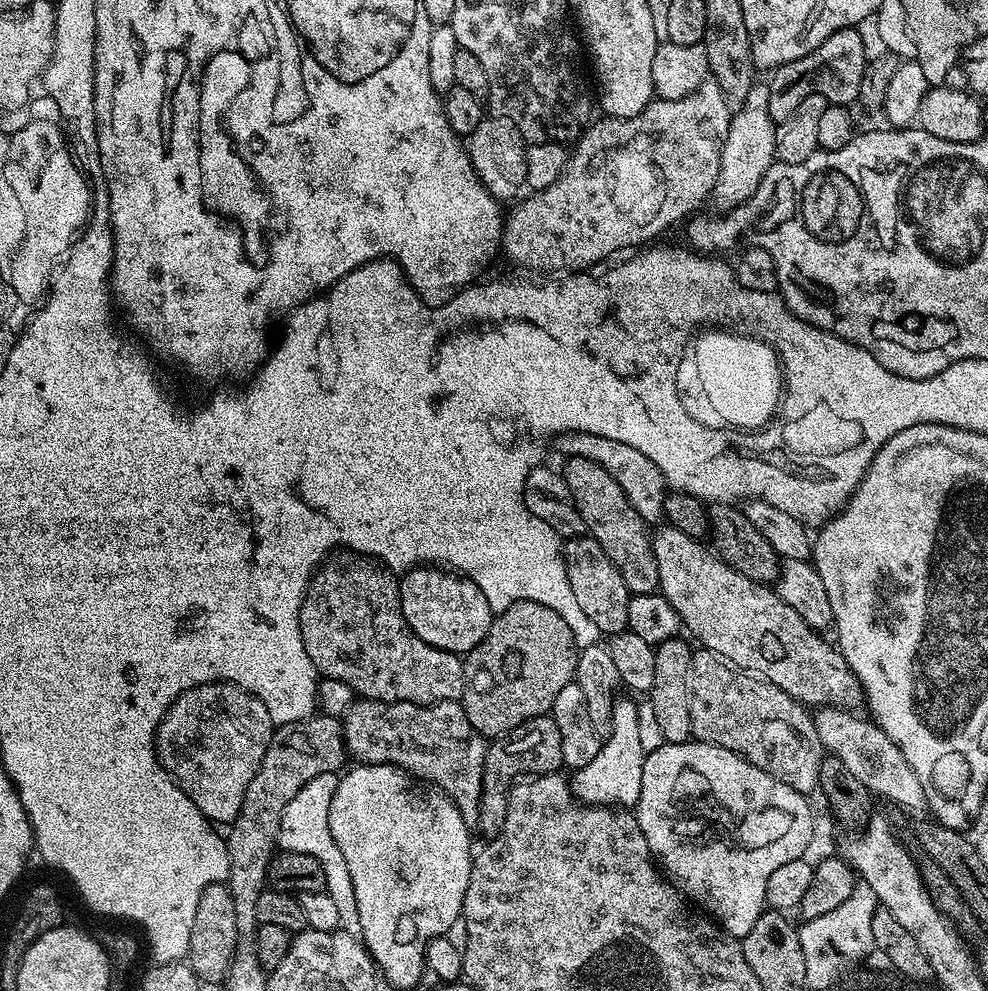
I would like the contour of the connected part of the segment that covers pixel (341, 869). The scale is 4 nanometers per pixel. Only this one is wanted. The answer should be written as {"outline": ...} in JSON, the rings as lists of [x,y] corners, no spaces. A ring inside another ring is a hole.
{"outline":[[[320,788],[320,792],[304,792],[304,796],[294,794],[282,814],[282,826],[284,841],[279,847],[285,852],[297,852],[298,854],[310,854],[322,862],[322,870],[326,870],[326,882],[328,887],[326,894],[334,898],[338,906],[339,931],[360,938],[362,934],[362,922],[358,920],[358,902],[354,902],[354,882],[350,882],[350,870],[346,870],[346,858],[342,858],[342,850],[334,842],[334,834],[330,834],[330,800],[328,788]]]}

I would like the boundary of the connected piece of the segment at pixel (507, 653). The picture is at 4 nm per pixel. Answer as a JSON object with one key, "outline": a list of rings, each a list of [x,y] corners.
{"outline":[[[523,600],[493,615],[486,638],[463,657],[462,703],[470,726],[485,738],[495,738],[530,718],[549,715],[562,686],[575,681],[577,655],[578,645],[566,618],[550,606]]]}

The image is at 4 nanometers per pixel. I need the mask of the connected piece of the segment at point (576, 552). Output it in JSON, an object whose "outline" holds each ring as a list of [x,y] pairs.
{"outline":[[[573,536],[563,541],[564,565],[566,566],[566,578],[570,578],[570,590],[574,590],[574,599],[586,618],[598,626],[601,634],[615,634],[627,629],[627,604],[630,597],[626,582],[622,582],[622,574],[606,558],[602,546],[593,536]]]}

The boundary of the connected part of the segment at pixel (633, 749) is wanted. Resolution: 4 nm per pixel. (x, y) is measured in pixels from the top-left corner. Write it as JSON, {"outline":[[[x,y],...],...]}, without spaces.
{"outline":[[[620,700],[612,708],[612,729],[603,737],[598,754],[586,766],[571,773],[572,795],[584,806],[635,806],[642,790],[642,766],[646,753],[638,738],[637,701]]]}

